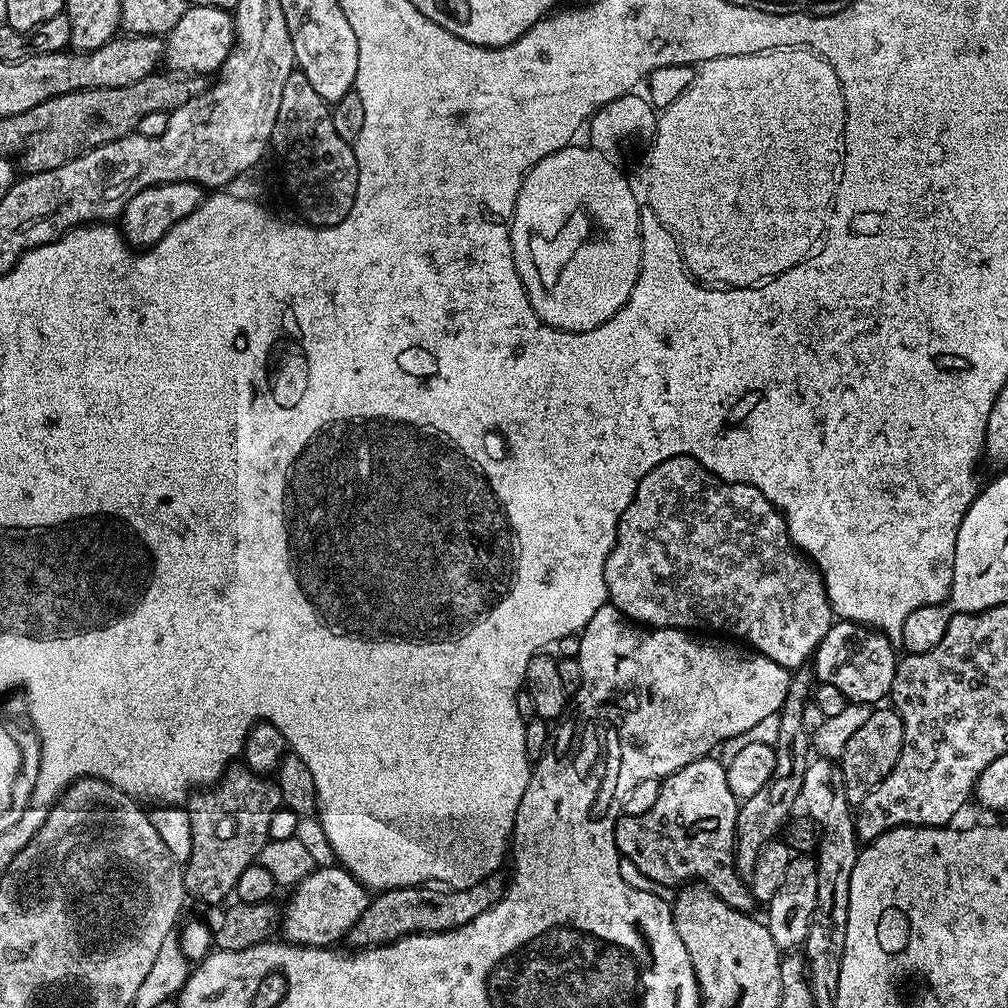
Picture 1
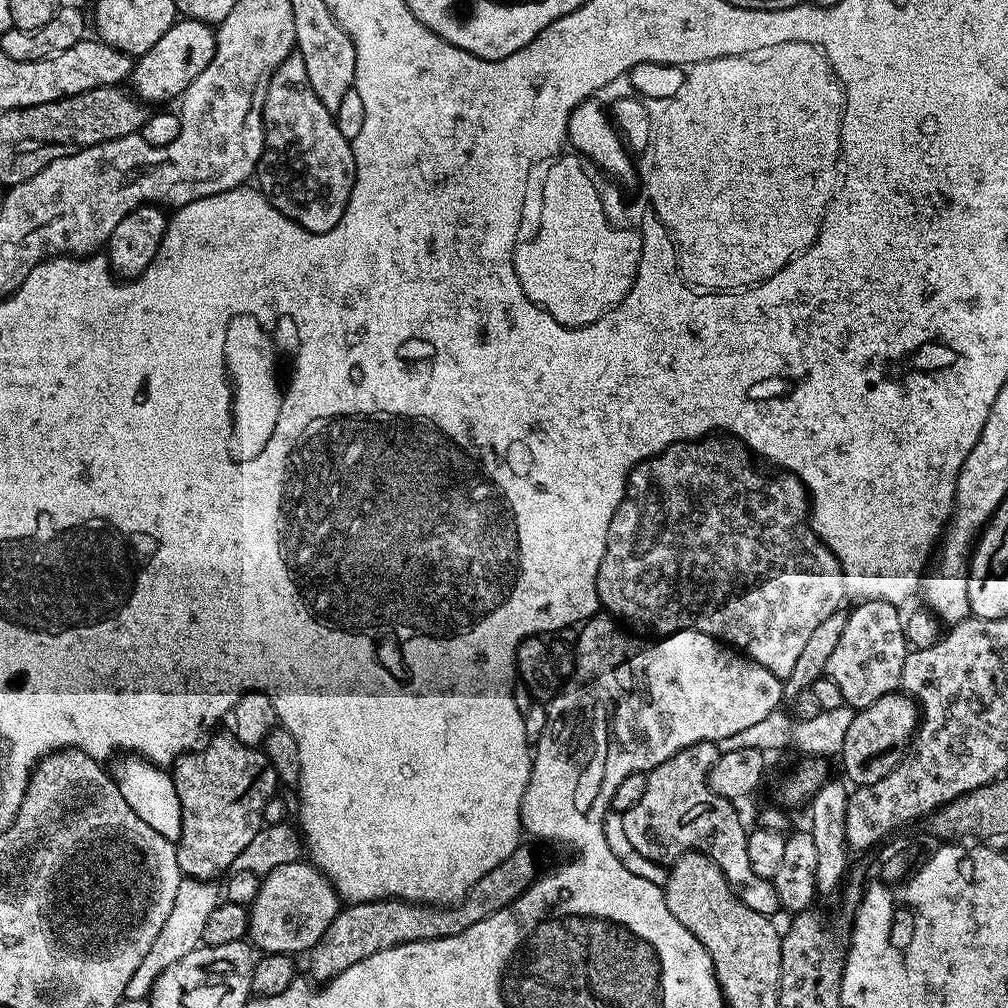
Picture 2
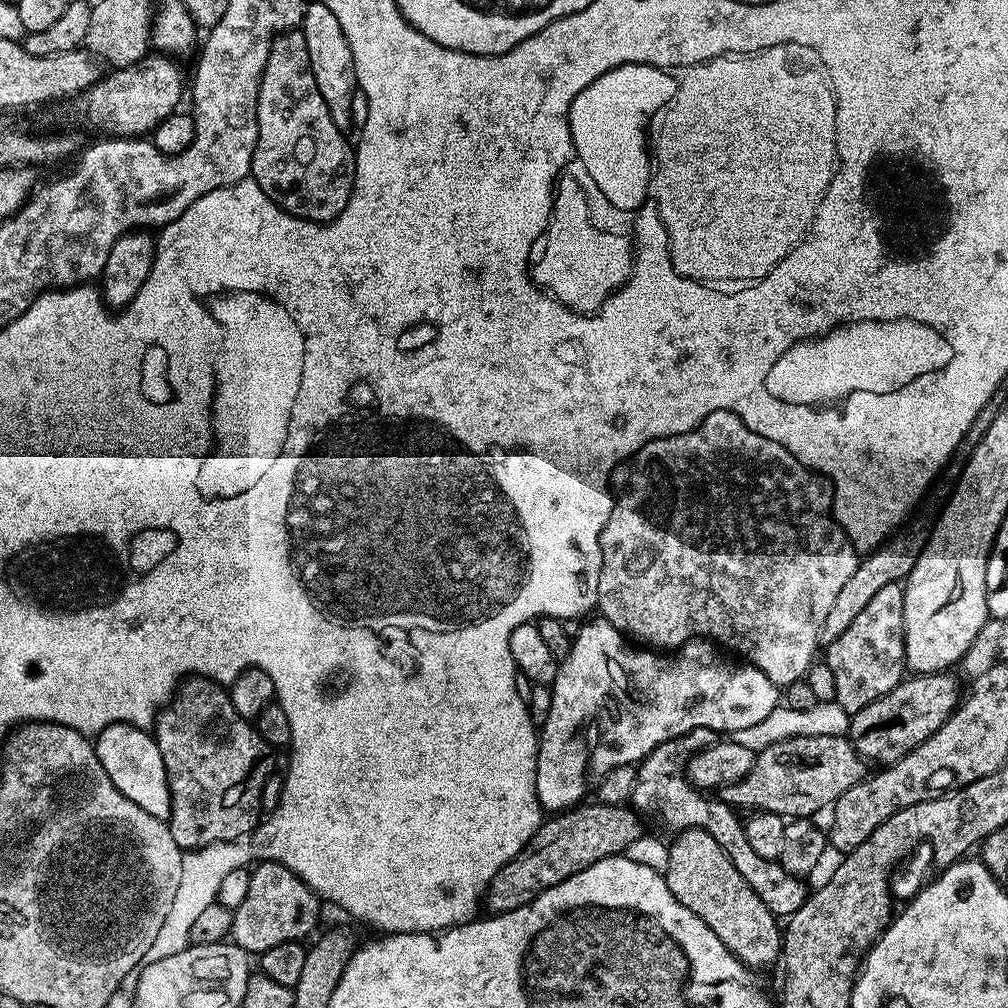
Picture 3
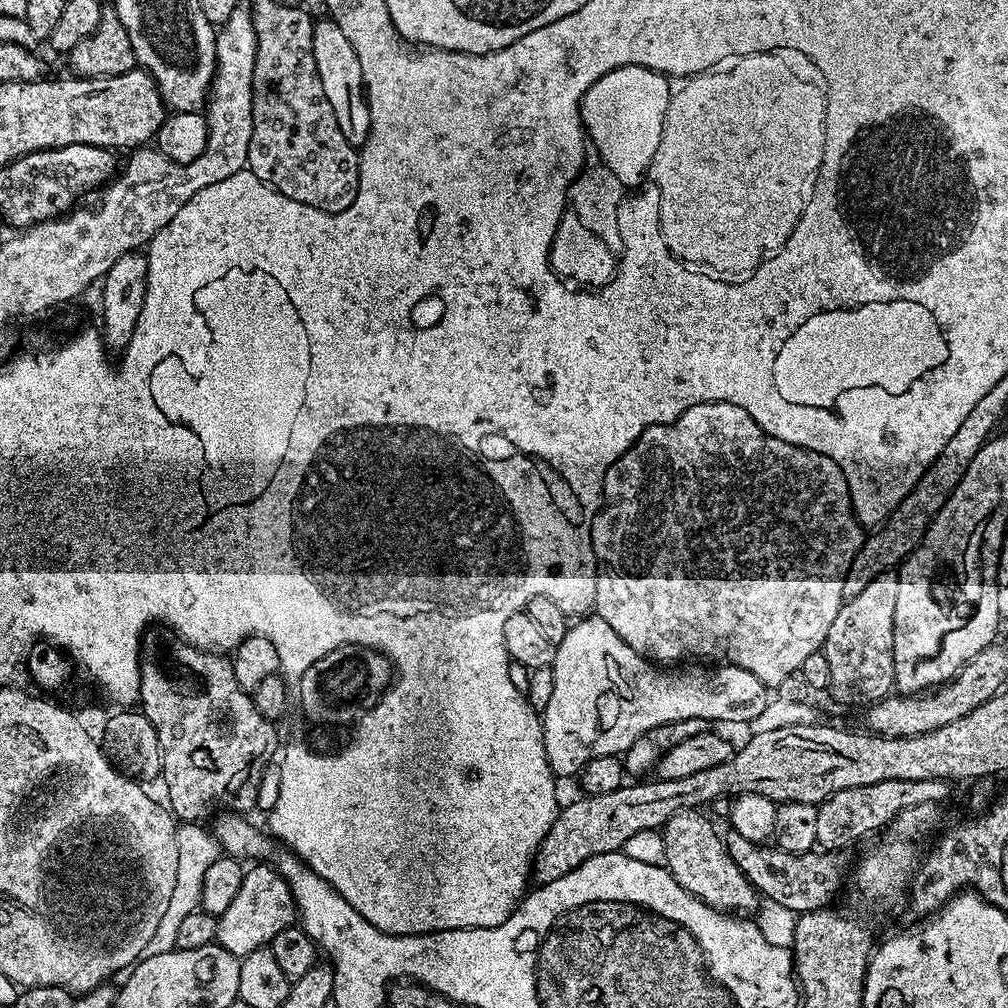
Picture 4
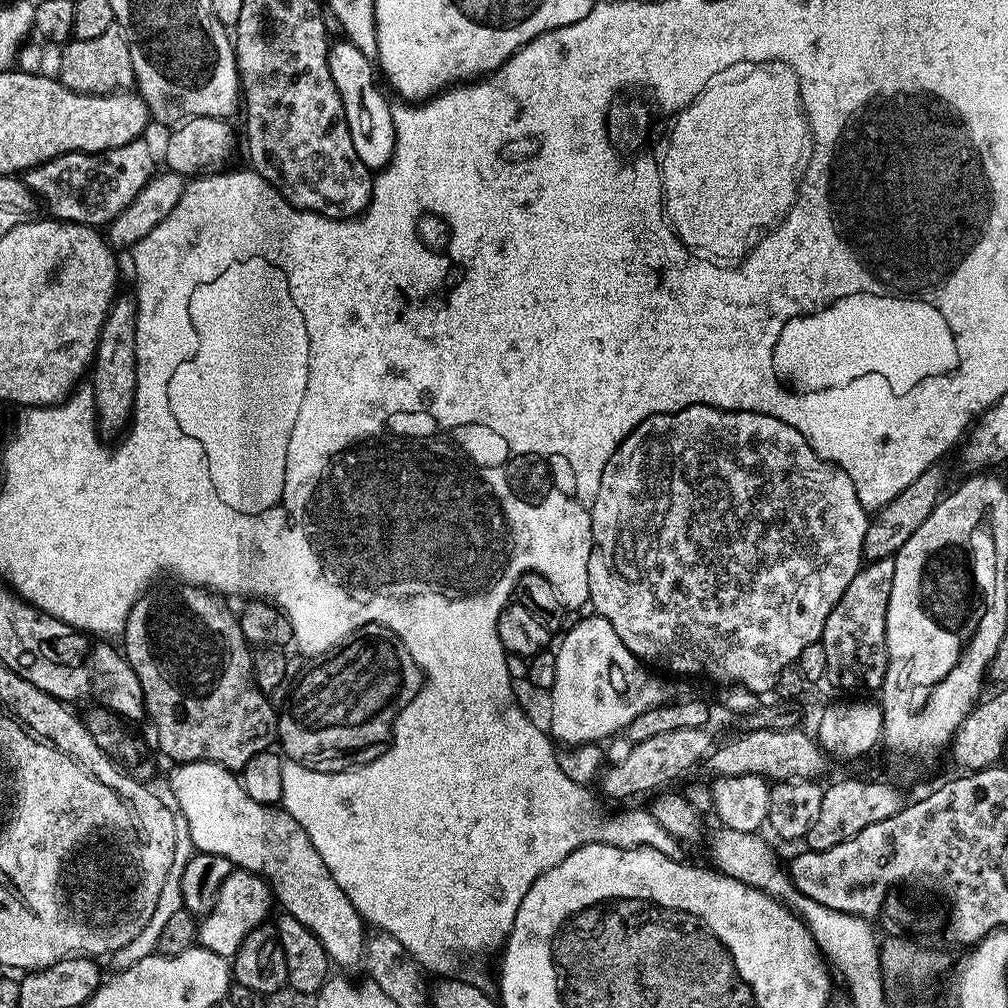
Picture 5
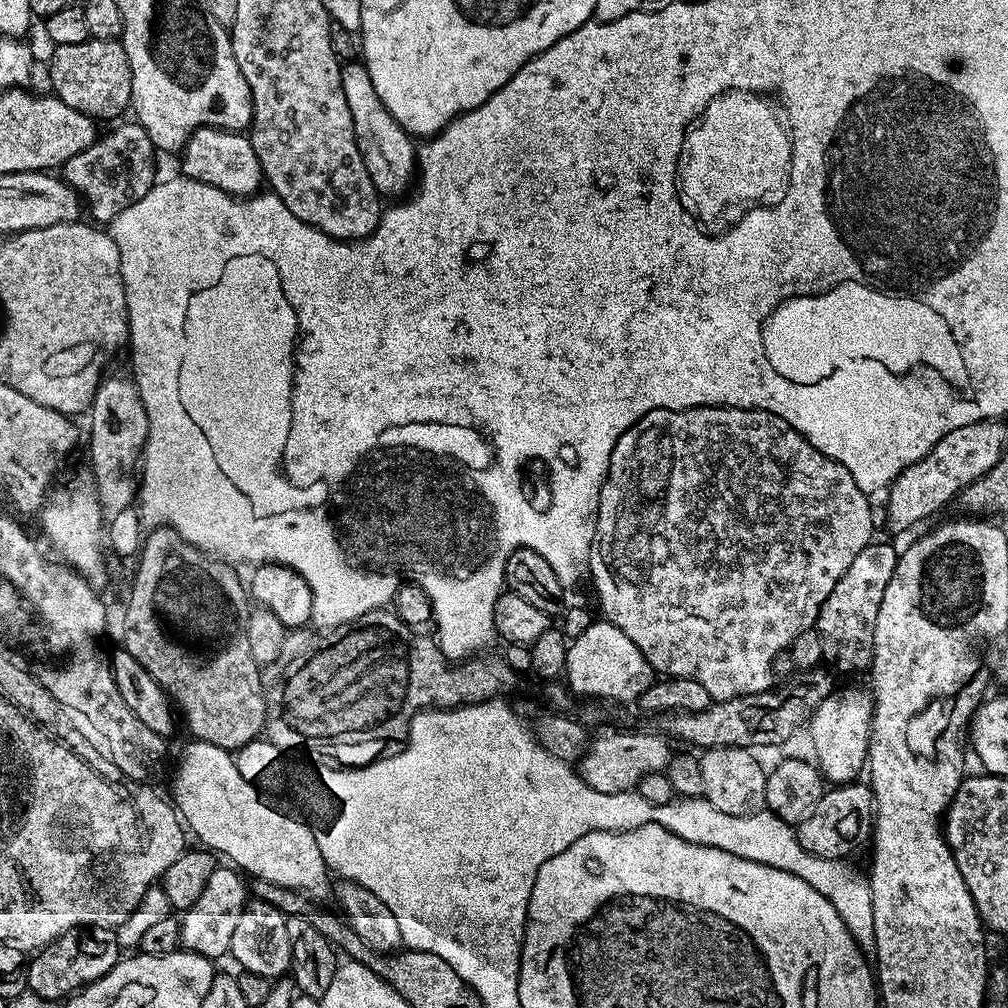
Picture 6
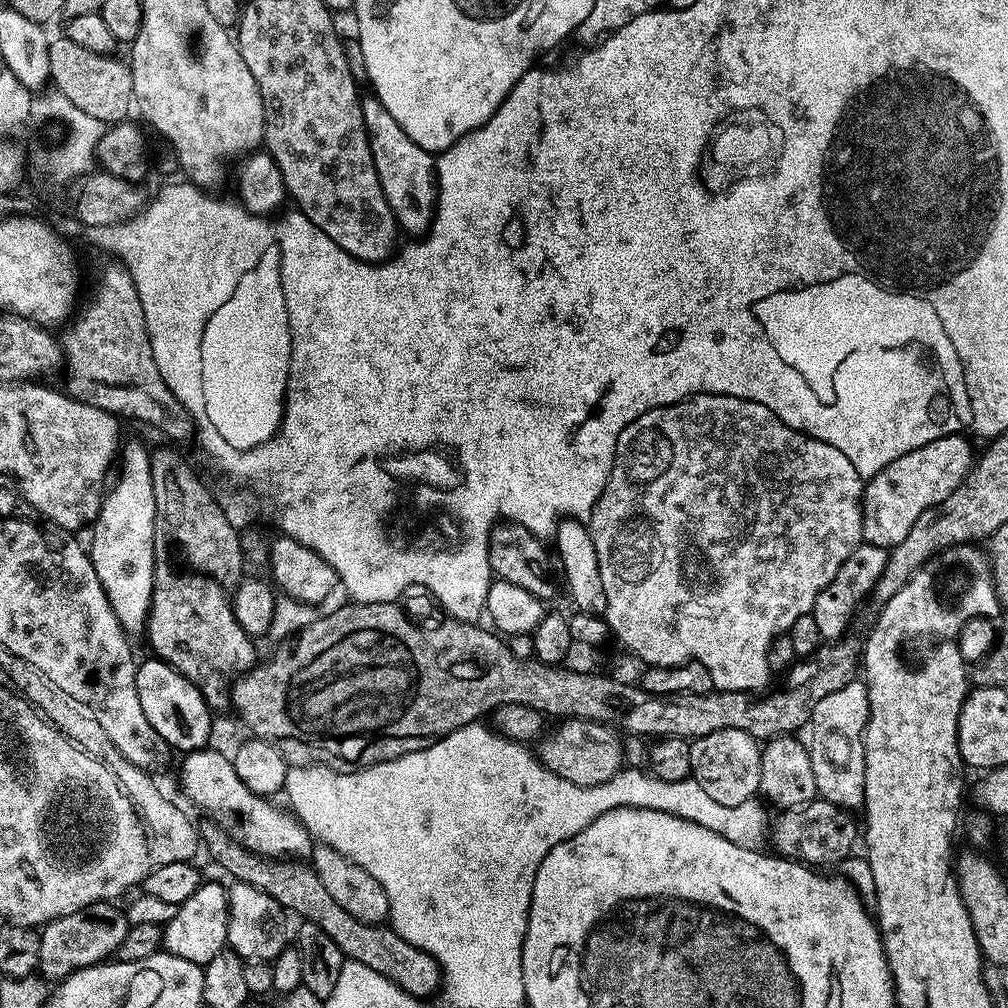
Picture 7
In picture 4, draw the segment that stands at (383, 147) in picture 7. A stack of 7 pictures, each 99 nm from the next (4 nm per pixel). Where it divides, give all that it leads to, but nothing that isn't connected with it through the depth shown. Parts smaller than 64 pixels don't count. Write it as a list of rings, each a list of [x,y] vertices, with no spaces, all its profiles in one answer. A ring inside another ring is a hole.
[[[320,18],[314,23],[314,66],[318,66],[318,78],[322,78],[322,90],[326,90],[326,98],[334,110],[334,118],[338,118],[338,130],[346,134],[346,142],[362,146],[366,142],[372,121],[368,109],[366,85],[362,78],[362,62],[358,54],[354,54],[354,46],[347,40],[342,26],[338,26],[338,22],[334,22],[331,18]]]

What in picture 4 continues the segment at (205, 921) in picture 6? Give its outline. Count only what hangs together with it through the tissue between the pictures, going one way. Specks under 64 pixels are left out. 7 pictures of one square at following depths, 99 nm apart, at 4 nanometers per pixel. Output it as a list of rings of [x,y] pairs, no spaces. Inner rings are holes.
[[[256,862],[251,867],[244,873],[238,894],[234,894],[230,906],[216,922],[215,943],[237,958],[249,956],[259,948],[269,947],[274,934],[282,934],[284,928],[293,927],[298,920],[296,900],[280,873],[268,862]]]

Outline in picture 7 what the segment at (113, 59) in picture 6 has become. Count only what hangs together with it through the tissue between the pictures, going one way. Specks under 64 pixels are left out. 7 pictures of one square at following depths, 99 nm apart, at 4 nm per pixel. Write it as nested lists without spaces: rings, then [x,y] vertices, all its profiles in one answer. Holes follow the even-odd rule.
[[[63,38],[53,39],[48,46],[51,83],[66,94],[74,106],[85,114],[98,118],[107,126],[127,121],[134,108],[132,69],[127,63],[116,60],[115,55],[103,56],[86,50],[75,42]]]

